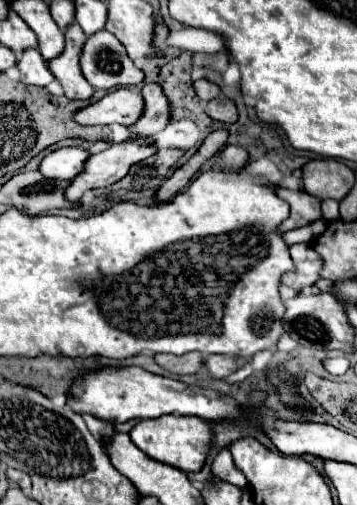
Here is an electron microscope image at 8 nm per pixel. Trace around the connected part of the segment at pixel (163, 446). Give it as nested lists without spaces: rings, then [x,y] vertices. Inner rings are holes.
[[[158,416],[158,418],[148,418],[140,420],[132,430],[130,430],[132,442],[150,458],[170,464],[174,468],[180,468],[182,472],[198,472],[206,460],[208,446],[210,446],[210,426],[198,416]]]

